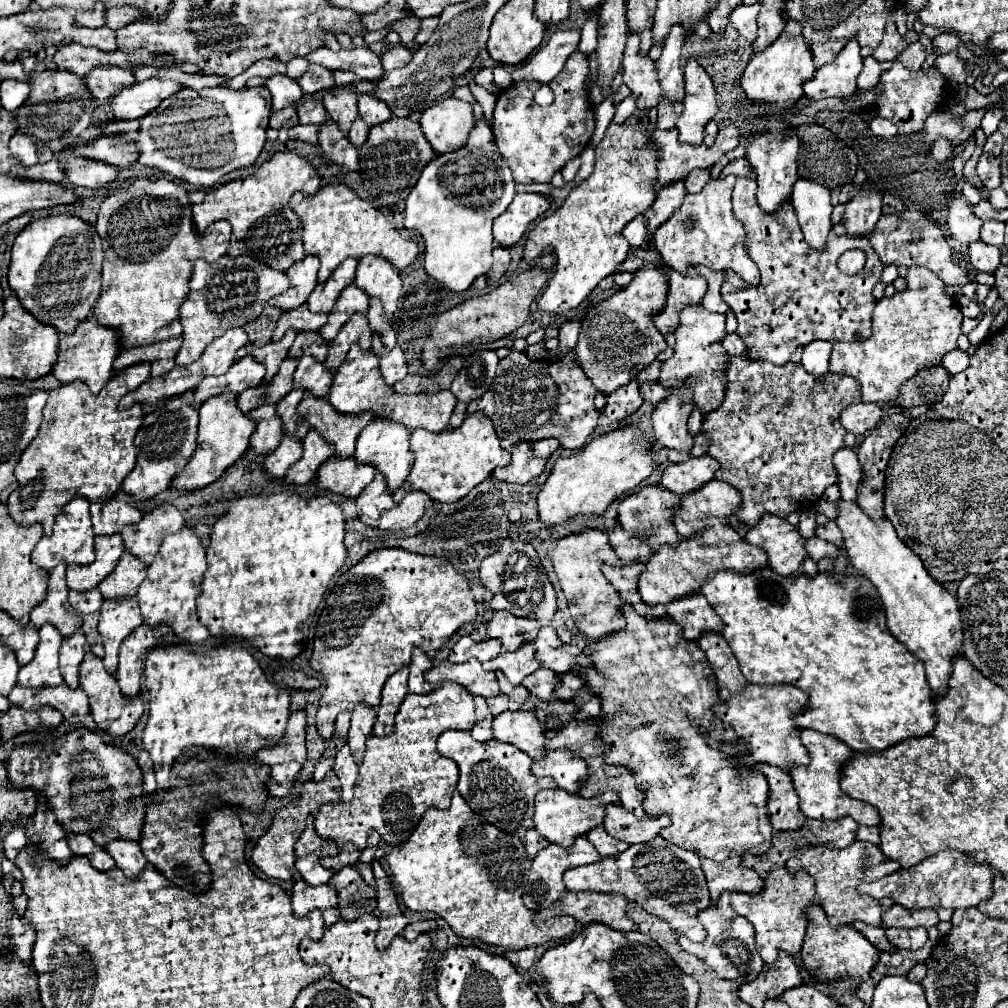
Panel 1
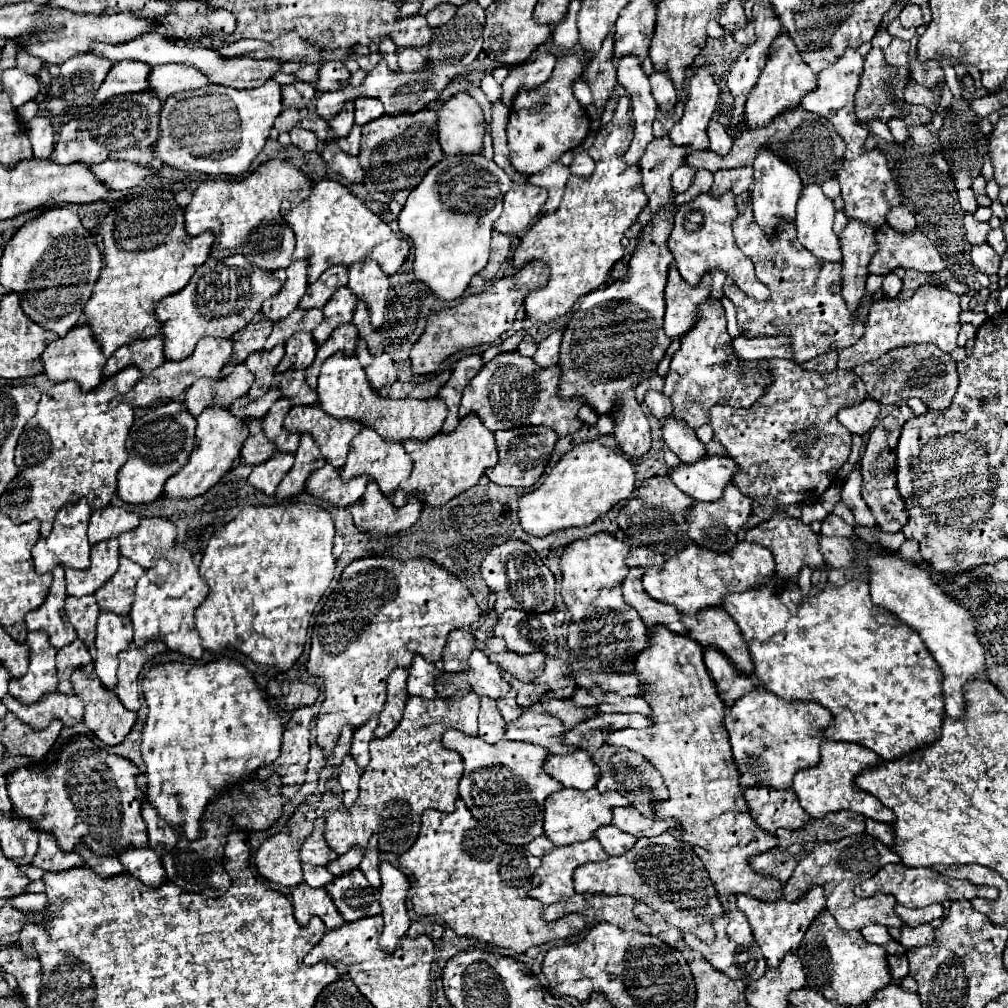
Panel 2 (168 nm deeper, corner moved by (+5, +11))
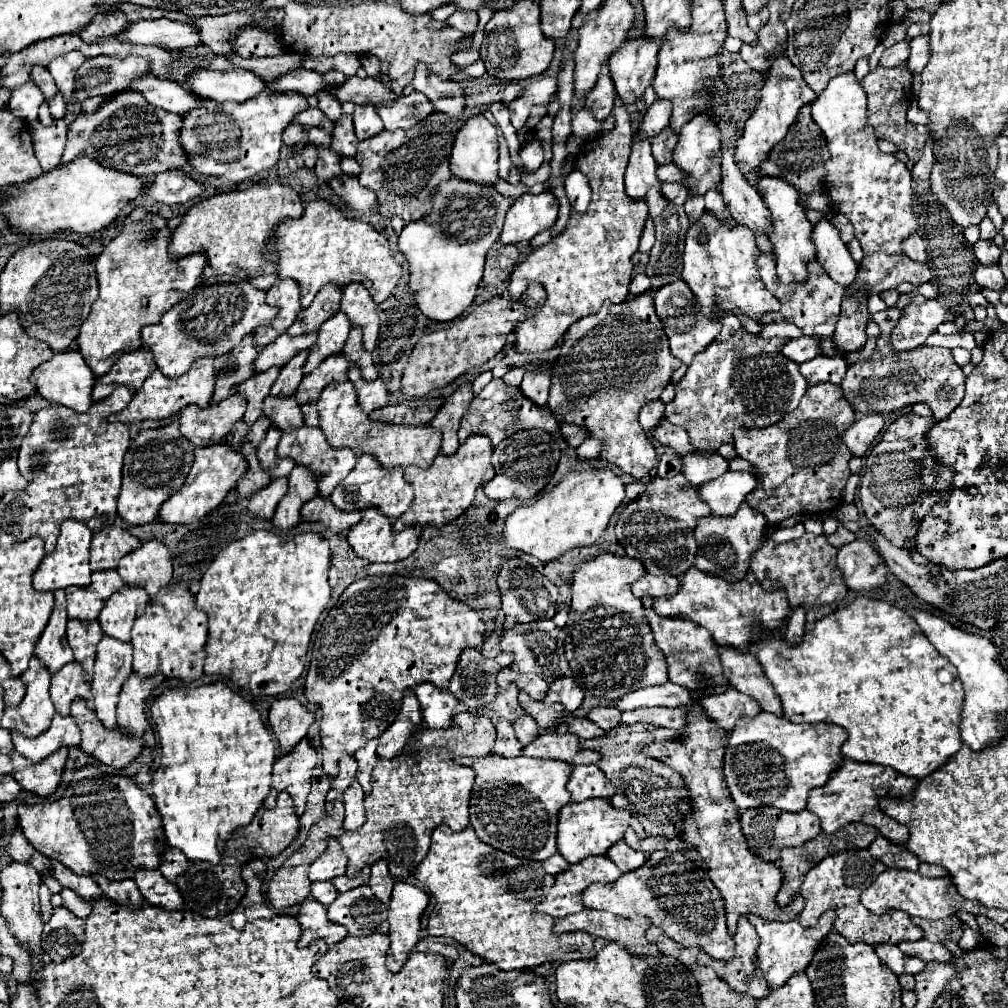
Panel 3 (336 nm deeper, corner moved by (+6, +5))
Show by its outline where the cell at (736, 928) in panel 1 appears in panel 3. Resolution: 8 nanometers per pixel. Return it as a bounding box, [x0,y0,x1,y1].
[698,916,770,998]

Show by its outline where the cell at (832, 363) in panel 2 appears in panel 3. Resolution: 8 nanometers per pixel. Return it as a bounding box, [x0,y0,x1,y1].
[800,356,848,384]

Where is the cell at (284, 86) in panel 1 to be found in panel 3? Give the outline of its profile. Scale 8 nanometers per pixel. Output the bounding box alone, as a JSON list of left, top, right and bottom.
[294,108,332,132]

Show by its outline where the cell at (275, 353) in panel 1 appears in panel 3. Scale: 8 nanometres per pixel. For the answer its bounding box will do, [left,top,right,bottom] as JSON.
[238,368,280,424]

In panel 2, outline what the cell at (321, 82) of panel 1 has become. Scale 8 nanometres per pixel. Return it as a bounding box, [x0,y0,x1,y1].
[315,62,351,92]

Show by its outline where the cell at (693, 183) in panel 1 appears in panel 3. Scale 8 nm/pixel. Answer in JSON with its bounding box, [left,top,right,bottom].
[662,182,690,204]

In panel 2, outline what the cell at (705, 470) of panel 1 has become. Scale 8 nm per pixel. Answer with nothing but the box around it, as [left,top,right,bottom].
[669,456,739,502]

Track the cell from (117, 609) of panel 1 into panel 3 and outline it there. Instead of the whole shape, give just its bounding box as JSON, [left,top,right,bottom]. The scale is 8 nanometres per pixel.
[92,636,132,728]

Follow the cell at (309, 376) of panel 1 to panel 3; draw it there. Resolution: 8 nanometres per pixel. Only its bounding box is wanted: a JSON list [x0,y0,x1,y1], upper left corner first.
[264,396,304,432]

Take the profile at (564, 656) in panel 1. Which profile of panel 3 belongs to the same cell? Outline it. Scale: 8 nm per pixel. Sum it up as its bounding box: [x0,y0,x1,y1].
[614,682,690,710]

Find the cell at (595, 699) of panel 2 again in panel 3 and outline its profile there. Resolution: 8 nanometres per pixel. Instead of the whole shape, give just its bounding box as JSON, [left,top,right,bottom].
[588,706,620,730]

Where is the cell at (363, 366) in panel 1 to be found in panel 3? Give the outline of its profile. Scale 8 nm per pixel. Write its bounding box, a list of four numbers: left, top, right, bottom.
[318,380,442,468]

